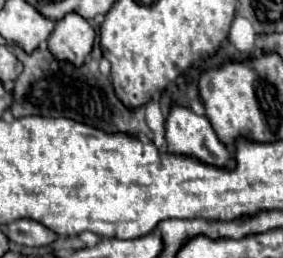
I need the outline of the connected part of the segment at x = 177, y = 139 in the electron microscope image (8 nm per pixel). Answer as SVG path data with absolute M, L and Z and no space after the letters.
M171 108L165 134L169 150L177 150L177 154L193 154L209 166L233 166L233 152L219 142L209 120L189 108Z

